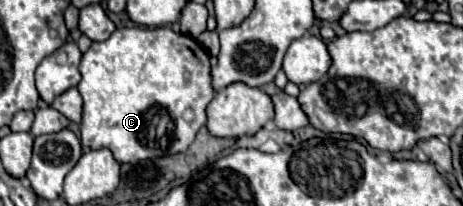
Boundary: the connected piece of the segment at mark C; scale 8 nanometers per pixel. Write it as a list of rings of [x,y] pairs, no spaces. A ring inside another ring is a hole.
[[[168,26],[158,28],[118,28],[104,42],[92,42],[80,60],[82,80],[78,92],[84,98],[80,140],[83,147],[108,148],[120,164],[172,156],[186,152],[200,126],[206,124],[206,106],[214,98],[210,86],[210,56],[192,36],[174,32]]]

